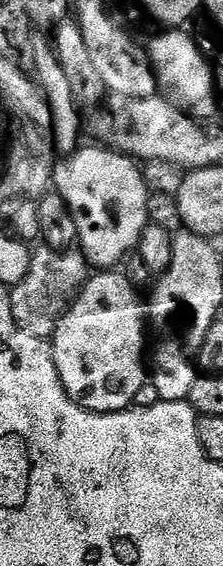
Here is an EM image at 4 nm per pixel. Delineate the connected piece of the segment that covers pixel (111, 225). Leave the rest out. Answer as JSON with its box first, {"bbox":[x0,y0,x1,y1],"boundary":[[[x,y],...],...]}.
{"bbox":[53,146,149,270],"boundary":[[[107,146],[94,147],[80,147],[60,159],[63,161],[54,165],[53,188],[71,212],[83,259],[92,269],[111,270],[138,249],[141,234],[149,223],[149,189],[142,167],[130,155]]]}

